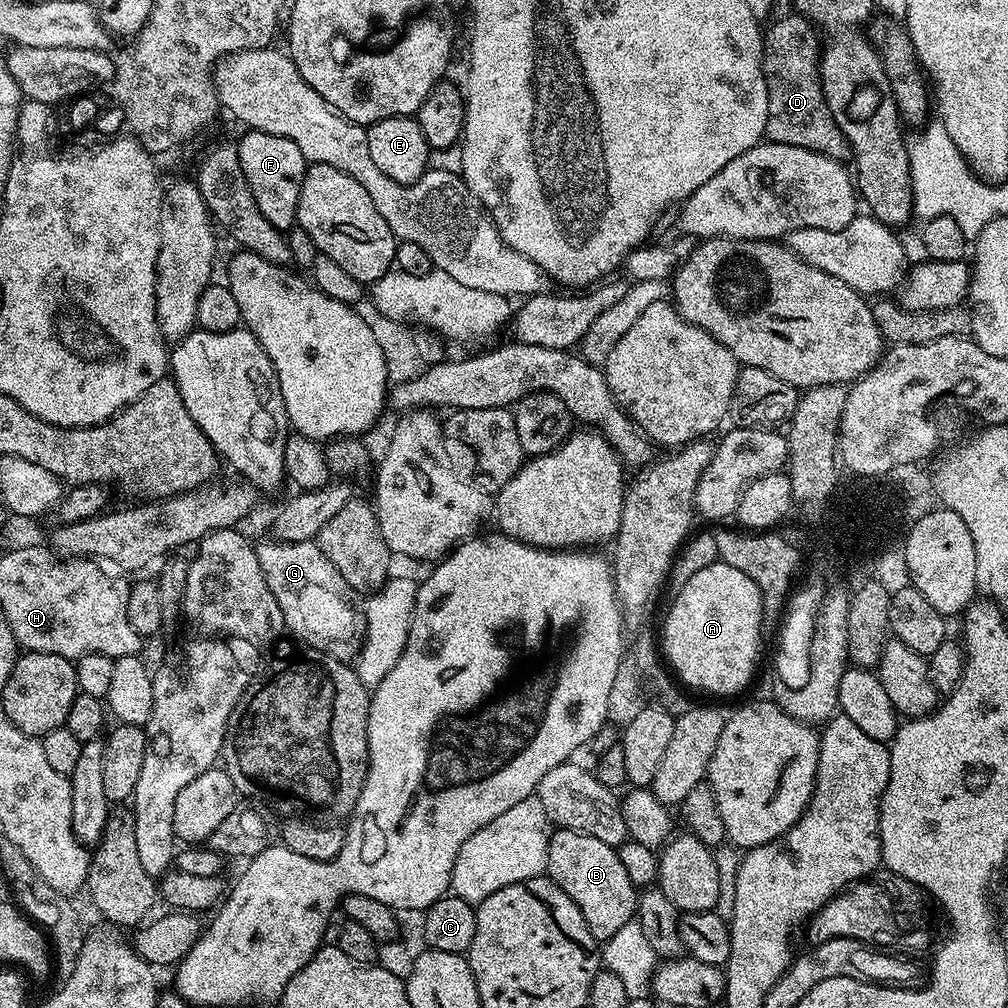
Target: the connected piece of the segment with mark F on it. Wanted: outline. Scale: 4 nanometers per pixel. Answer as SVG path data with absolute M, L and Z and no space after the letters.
M251 130L243 134L245 136L238 140L240 161L246 174L246 182L250 182L254 202L258 202L258 210L266 214L266 222L270 222L270 226L281 230L291 229L296 224L298 198L308 161L304 159L302 150L298 150L294 142L290 142L290 138L278 138L278 134Z

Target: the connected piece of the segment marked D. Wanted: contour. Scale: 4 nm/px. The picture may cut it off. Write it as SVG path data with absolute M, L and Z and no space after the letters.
M799 14L784 16L764 32L764 77L768 95L768 117L764 127L773 144L802 146L827 156L839 157L842 137L826 106L820 85L822 40L811 20Z

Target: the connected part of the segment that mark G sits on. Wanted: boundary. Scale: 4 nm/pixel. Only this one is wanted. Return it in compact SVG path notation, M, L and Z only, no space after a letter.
M269 538L265 544L257 543L255 550L258 562L262 566L262 574L266 578L266 586L270 586L278 602L278 610L282 610L285 629L289 633L292 631L301 640L301 645L317 648L319 652L333 656L341 662L355 661L364 642L364 610L361 601L356 601L359 600L357 593L353 592L346 578L338 574L334 562L330 562L330 558L326 558L320 547L310 540L291 544L285 540Z

